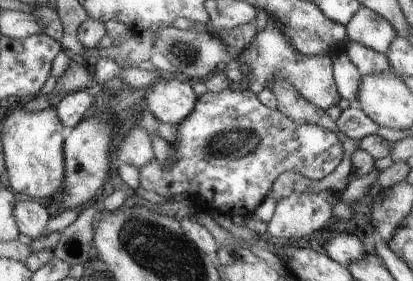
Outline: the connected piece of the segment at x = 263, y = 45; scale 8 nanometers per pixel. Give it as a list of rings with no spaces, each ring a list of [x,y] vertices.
[[[268,16],[268,22],[265,29],[252,41],[252,45],[246,47],[244,55],[238,63],[243,73],[243,81],[248,77],[247,67],[250,69],[250,83],[248,89],[253,91],[257,96],[262,95],[267,85],[274,78],[286,78],[292,82],[292,85],[300,92],[300,95],[313,103],[316,107],[326,111],[332,105],[338,105],[342,98],[338,91],[334,76],[333,63],[330,55],[327,53],[316,54],[314,56],[302,55],[287,40],[279,24]]]

